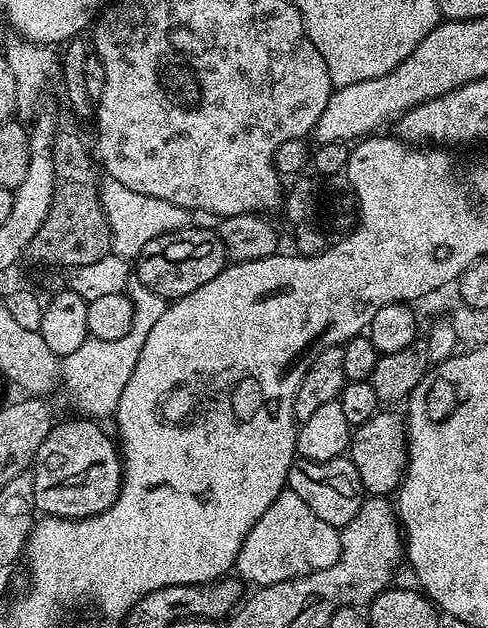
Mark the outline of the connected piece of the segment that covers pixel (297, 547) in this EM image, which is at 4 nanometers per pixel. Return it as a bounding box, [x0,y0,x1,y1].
[234,489,340,588]

